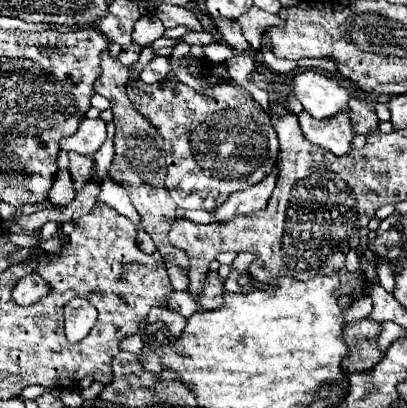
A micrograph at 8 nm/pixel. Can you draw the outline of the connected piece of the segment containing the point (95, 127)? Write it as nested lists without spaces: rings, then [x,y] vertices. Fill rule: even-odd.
[[[84,118],[78,126],[78,132],[74,136],[68,136],[60,140],[60,148],[66,152],[80,152],[92,156],[106,140],[106,124],[104,120],[90,120]]]

